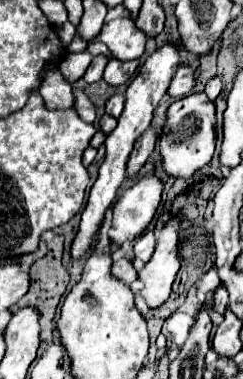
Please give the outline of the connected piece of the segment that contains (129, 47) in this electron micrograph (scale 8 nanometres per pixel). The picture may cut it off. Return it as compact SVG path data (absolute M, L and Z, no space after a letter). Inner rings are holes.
M114 19L108 21L98 33L98 37L92 41L106 43L114 59L130 61L142 57L146 45L146 33L138 29L130 19Z

